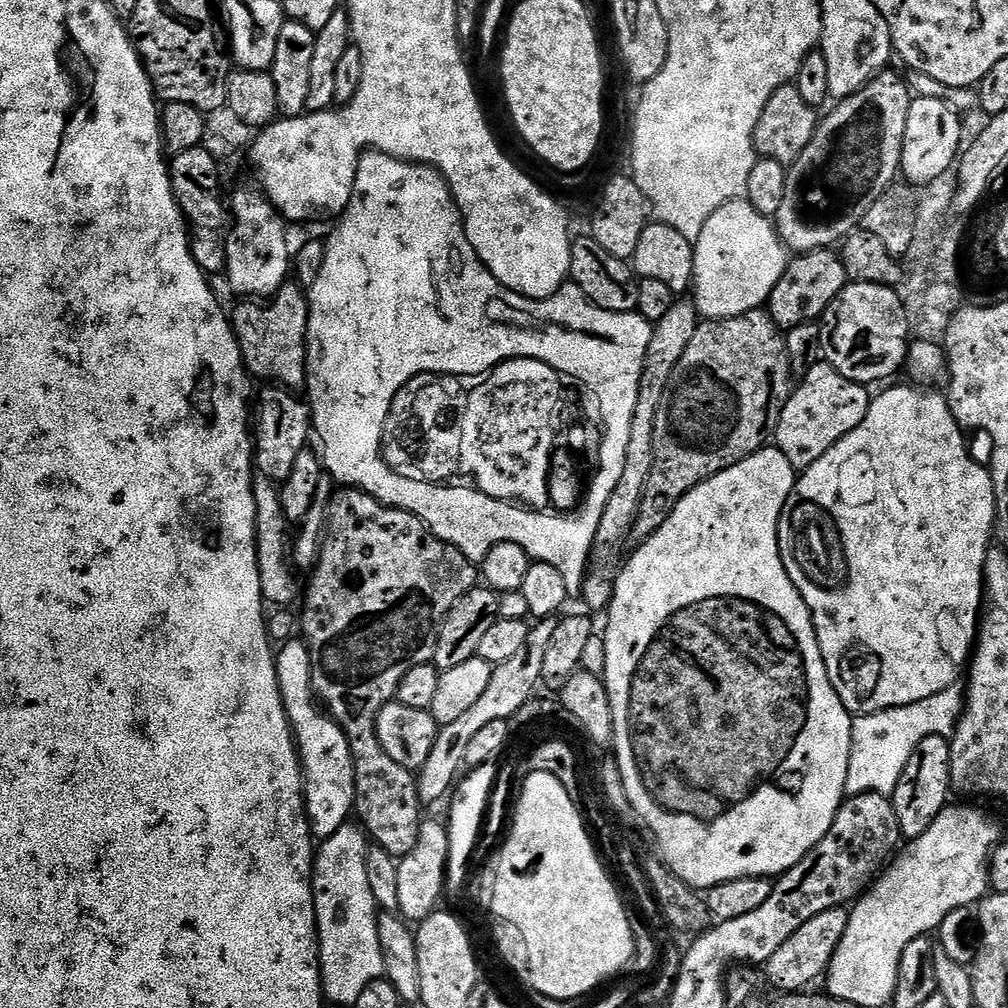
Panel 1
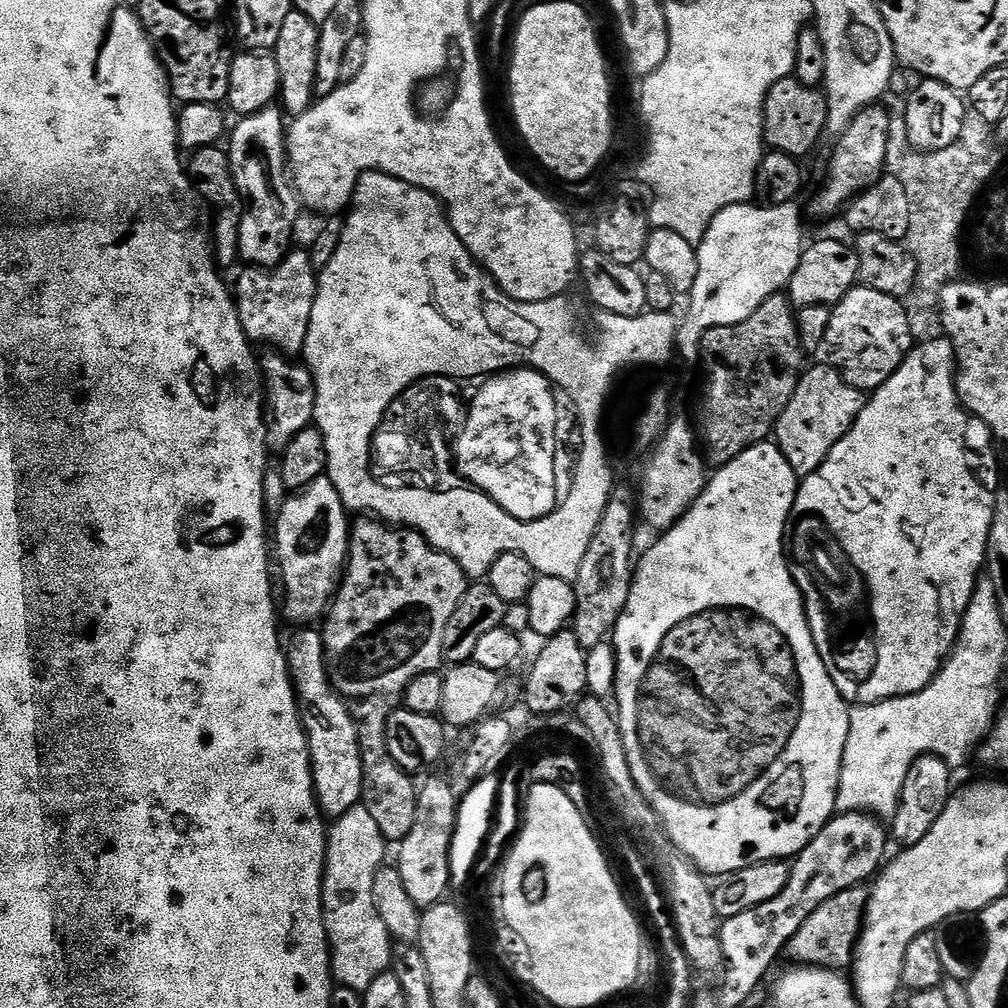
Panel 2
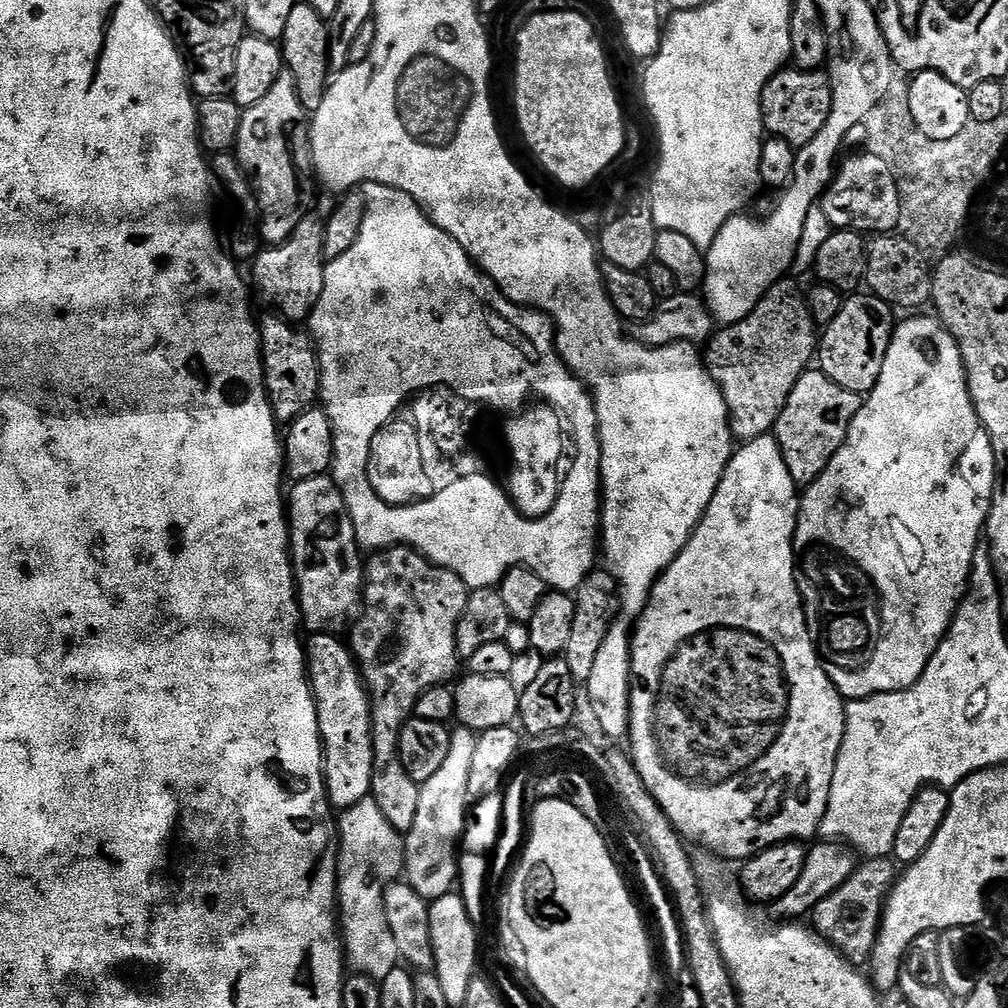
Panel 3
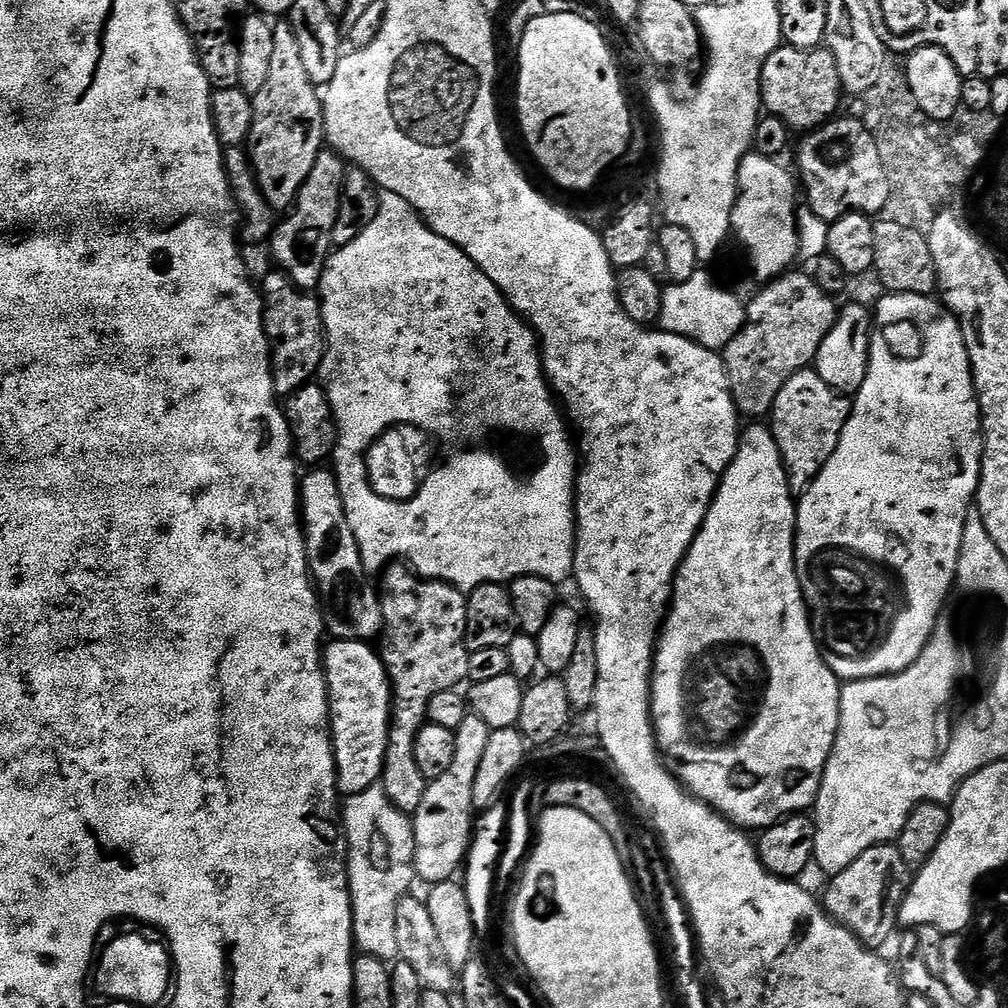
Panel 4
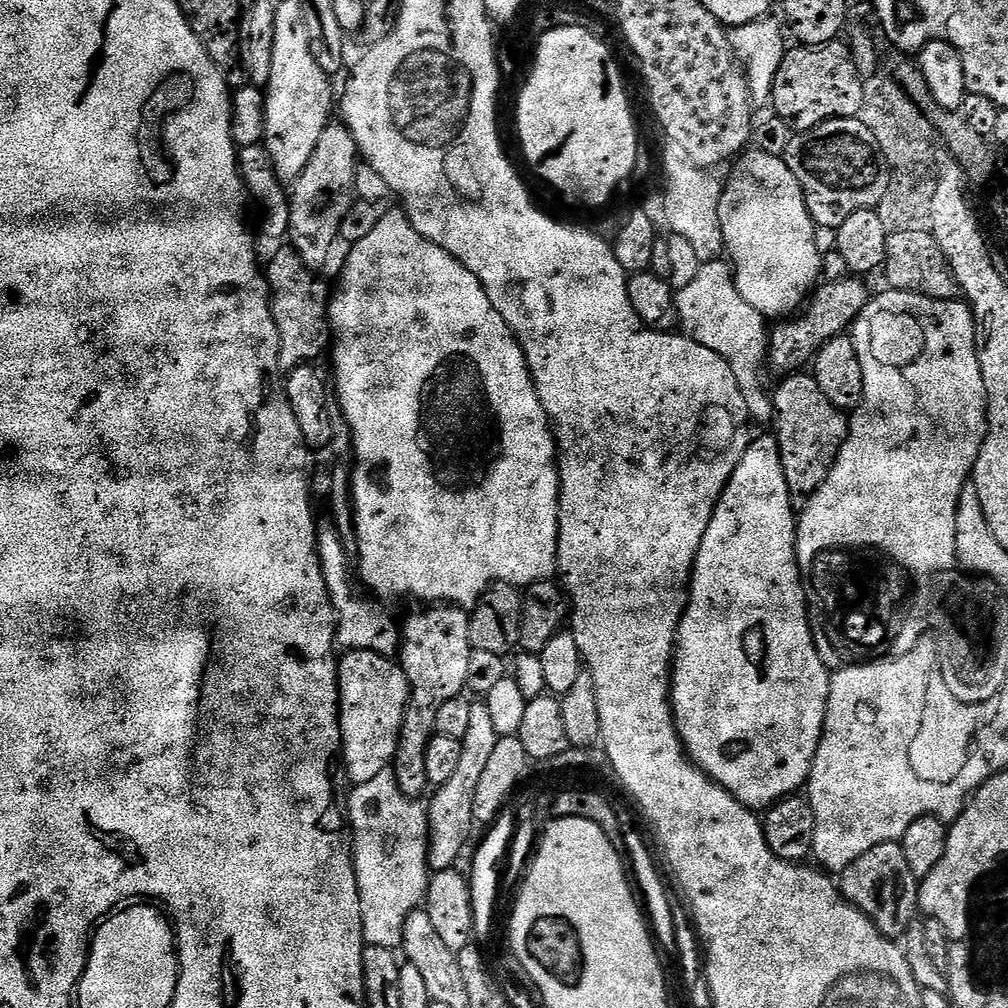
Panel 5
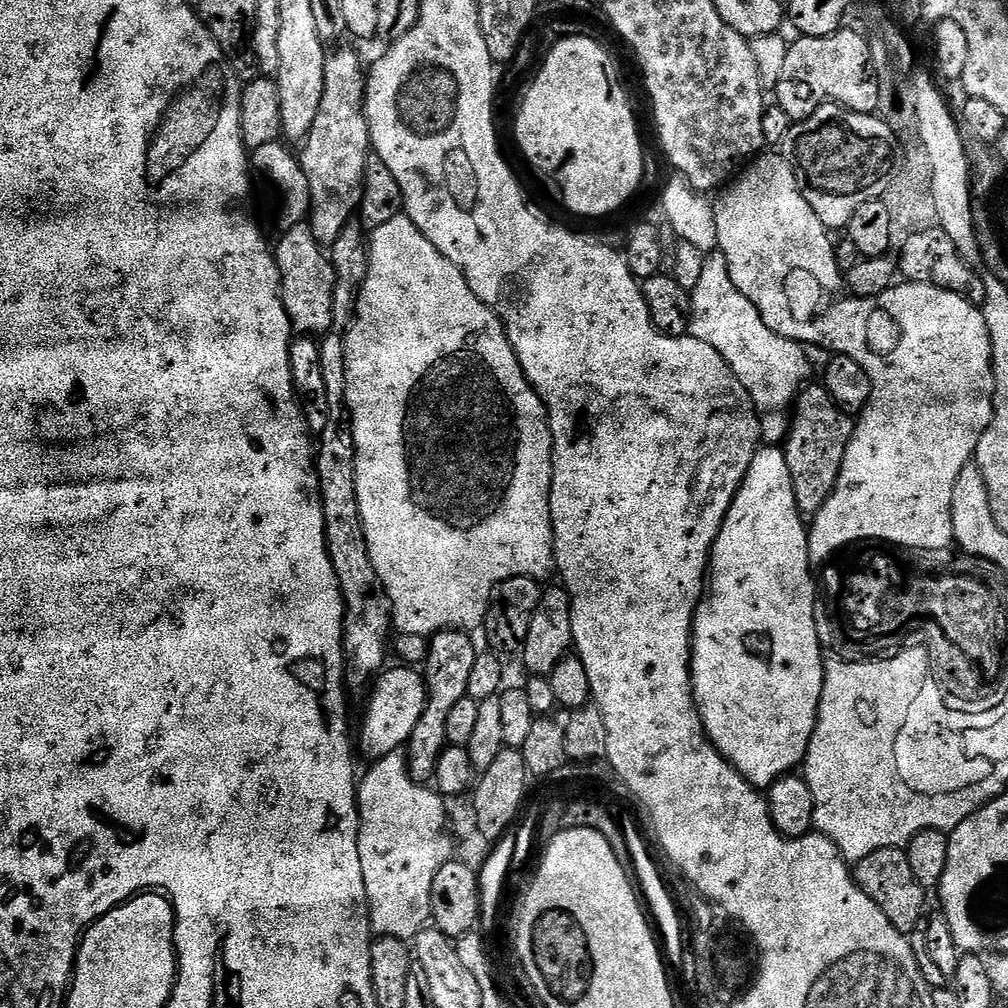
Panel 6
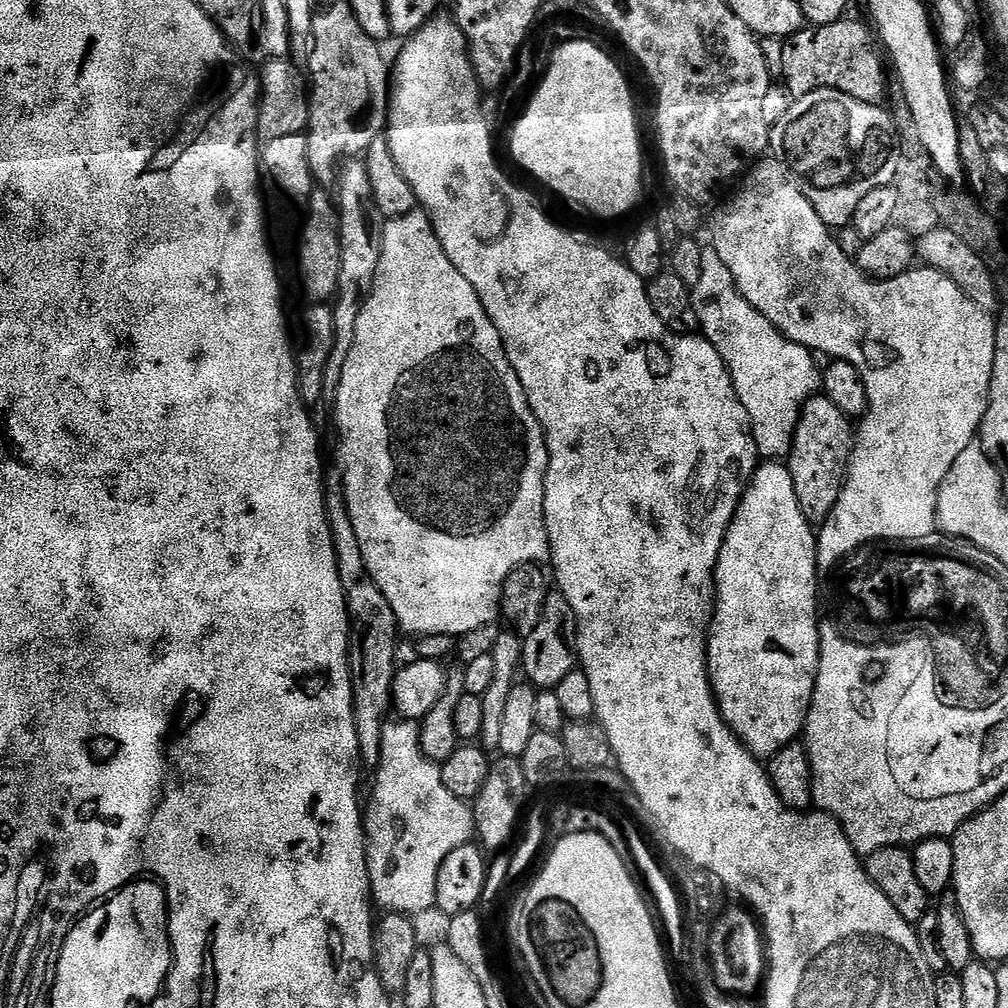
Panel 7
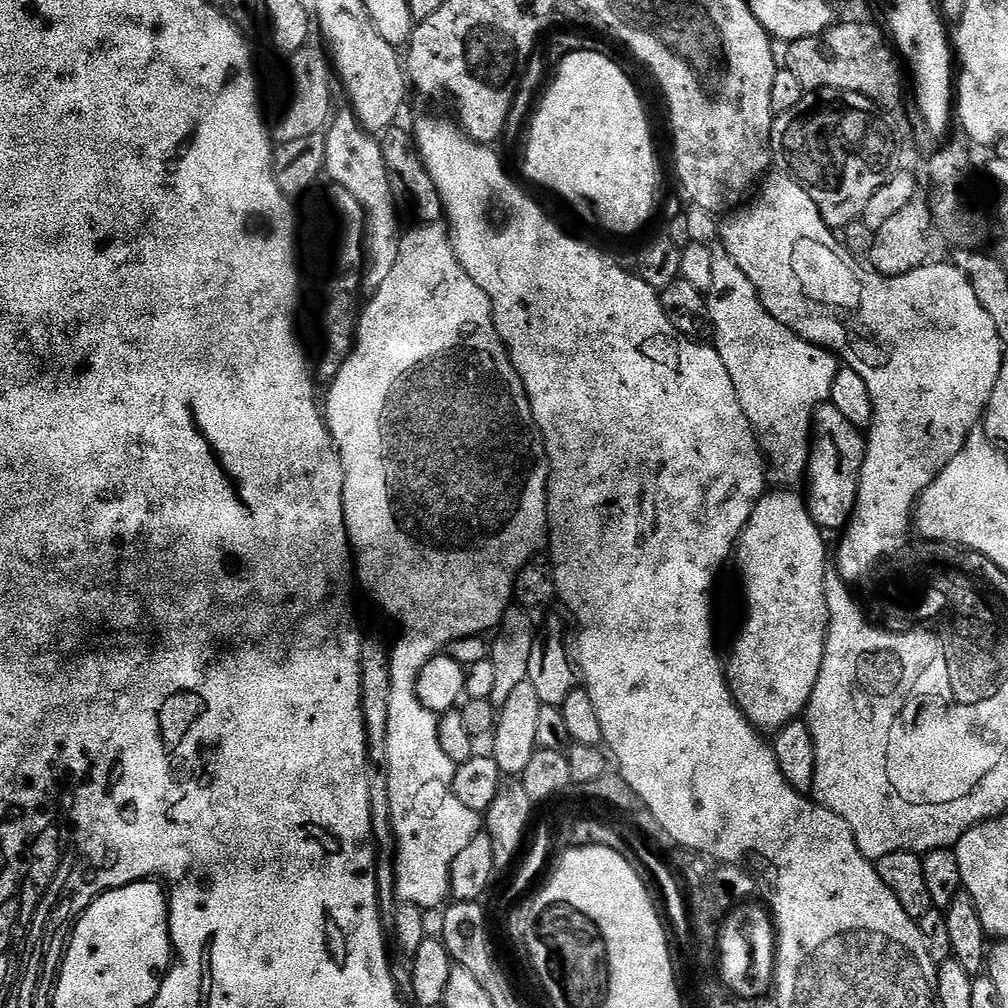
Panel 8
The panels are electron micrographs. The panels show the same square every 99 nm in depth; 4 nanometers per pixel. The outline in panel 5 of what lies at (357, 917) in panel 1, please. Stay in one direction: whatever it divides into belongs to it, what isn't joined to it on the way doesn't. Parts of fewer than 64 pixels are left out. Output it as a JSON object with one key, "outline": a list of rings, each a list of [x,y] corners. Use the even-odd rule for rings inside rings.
{"outline":[[[392,770],[374,774],[370,782],[351,790],[352,797],[346,800],[346,820],[350,825],[364,942],[396,950],[404,942],[406,918],[423,905],[428,894],[428,809],[403,792]]]}

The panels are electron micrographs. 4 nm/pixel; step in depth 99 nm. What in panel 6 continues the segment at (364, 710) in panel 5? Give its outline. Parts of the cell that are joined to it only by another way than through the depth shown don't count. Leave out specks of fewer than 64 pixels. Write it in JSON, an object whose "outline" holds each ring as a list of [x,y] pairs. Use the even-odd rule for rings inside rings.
{"outline":[[[412,666],[396,667],[398,668],[389,667],[376,677],[367,697],[368,709],[364,712],[364,725],[360,728],[358,748],[359,751],[361,748],[372,762],[381,760],[387,752],[407,745],[428,701],[428,687],[424,685],[423,675]]]}

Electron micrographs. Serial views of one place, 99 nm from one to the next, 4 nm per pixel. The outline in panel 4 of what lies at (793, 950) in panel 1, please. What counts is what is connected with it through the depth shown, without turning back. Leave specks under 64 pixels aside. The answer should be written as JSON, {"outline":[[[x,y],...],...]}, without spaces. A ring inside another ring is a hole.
{"outline":[[[895,843],[870,846],[846,870],[835,873],[829,880],[832,881],[822,895],[824,911],[837,924],[849,928],[865,948],[880,950],[898,928],[900,907],[910,883],[910,870],[902,862],[899,847]]]}

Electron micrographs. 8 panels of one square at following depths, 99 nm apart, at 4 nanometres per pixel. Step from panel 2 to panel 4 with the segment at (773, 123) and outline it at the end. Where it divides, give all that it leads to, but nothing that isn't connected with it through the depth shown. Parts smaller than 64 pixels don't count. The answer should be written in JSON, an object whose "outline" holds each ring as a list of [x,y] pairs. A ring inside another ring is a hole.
{"outline":[[[781,46],[760,71],[763,111],[769,116],[777,116],[793,130],[816,130],[827,125],[837,115],[835,112],[839,110],[840,98],[843,96],[838,62],[834,62],[834,54],[824,46],[816,48],[815,51]]]}

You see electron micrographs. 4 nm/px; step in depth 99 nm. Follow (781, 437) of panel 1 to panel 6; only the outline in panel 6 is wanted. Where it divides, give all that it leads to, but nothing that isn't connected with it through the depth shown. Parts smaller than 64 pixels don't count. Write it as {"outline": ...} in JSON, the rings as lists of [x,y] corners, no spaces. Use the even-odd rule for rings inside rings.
{"outline":[[[819,383],[811,384],[801,388],[794,401],[783,445],[786,466],[790,466],[790,478],[794,482],[796,505],[805,518],[816,516],[834,490],[853,430],[849,417],[833,402],[826,389]]]}

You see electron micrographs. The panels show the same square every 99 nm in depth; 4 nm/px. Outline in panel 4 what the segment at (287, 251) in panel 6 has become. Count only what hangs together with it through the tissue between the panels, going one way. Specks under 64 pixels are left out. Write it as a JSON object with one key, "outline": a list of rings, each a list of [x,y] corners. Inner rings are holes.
{"outline":[[[279,270],[262,283],[264,297],[264,329],[272,350],[272,381],[277,397],[294,395],[302,386],[313,383],[320,376],[324,361],[324,319],[320,301],[311,291],[297,288],[289,276]]]}

